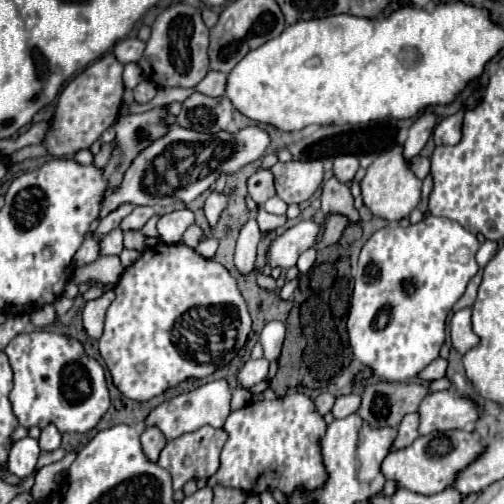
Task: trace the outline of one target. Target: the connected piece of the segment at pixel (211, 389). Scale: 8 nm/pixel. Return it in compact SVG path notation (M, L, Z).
M213 380L207 382L187 394L179 394L173 400L167 400L163 404L159 404L145 420L145 424L149 426L159 426L159 430L171 440L177 438L185 432L195 432L201 426L213 426L213 428L221 428L223 422L227 420L229 412L231 412L231 388L227 384L227 380Z

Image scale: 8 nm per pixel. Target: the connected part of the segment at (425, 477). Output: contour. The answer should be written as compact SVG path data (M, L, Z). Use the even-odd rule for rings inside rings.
M449 430L449 434L433 432L429 436L419 436L411 446L401 450L391 450L389 456L383 460L383 474L387 480L399 482L401 488L407 488L417 494L437 494L445 488L451 488L457 476L481 454L485 452L483 442L465 430Z

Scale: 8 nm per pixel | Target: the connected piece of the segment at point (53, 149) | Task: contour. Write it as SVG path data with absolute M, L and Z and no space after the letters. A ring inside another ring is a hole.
M105 54L97 62L89 64L79 76L75 76L59 94L55 114L49 122L43 146L47 154L65 158L73 156L77 150L89 148L111 124L115 124L123 100L123 66L113 54Z

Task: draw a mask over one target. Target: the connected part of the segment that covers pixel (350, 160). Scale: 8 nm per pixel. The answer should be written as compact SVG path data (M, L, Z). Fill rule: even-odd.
M337 156L335 164L333 164L333 174L337 180L341 182L351 182L355 178L355 172L359 168L359 160L355 156Z

